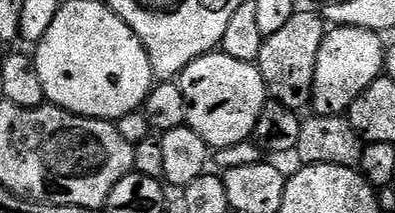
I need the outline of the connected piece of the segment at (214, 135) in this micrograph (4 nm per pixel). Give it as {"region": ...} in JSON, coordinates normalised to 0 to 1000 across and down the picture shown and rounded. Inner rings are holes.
{"region":[[[547,230],[504,258],[451,357],[463,469],[473,479],[471,573],[524,667],[527,695],[575,690],[592,653],[615,653],[643,620],[666,498],[681,479],[681,394],[663,333],[633,277]]]}

